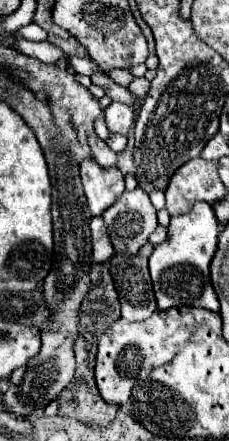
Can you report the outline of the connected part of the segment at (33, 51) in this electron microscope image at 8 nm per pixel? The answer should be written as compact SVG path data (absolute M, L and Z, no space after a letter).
M17 36L17 48L23 54L29 54L31 58L37 58L45 64L55 64L57 60L65 58L65 52L61 48L57 48L55 44L49 44L47 40L45 42L29 42L29 40L23 40Z

